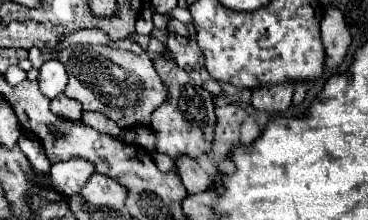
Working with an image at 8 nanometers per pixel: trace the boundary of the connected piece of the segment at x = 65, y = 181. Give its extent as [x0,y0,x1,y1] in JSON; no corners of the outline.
[49,158,93,196]

